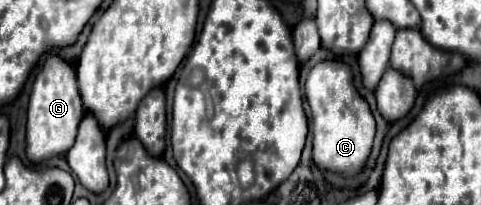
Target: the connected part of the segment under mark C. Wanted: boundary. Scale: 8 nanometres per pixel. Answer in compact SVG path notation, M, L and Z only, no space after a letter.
M340 61L318 63L304 85L306 99L312 111L312 159L318 169L326 169L338 175L358 175L372 151L376 123L368 103L352 85L352 71Z

